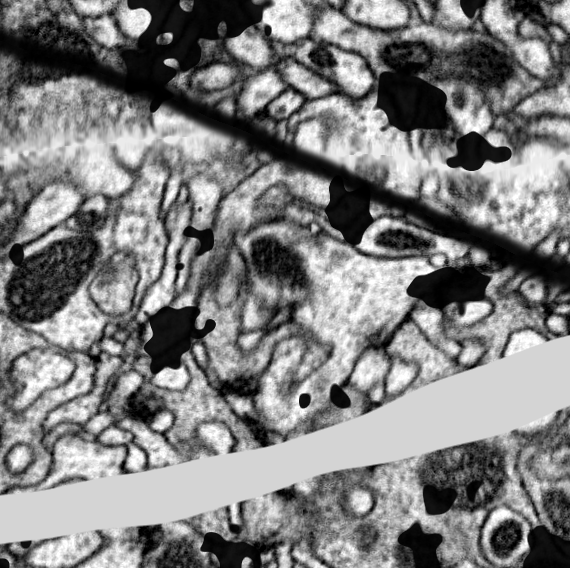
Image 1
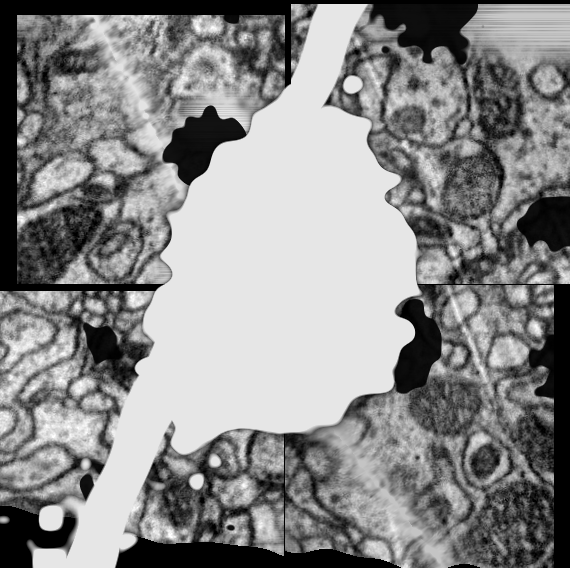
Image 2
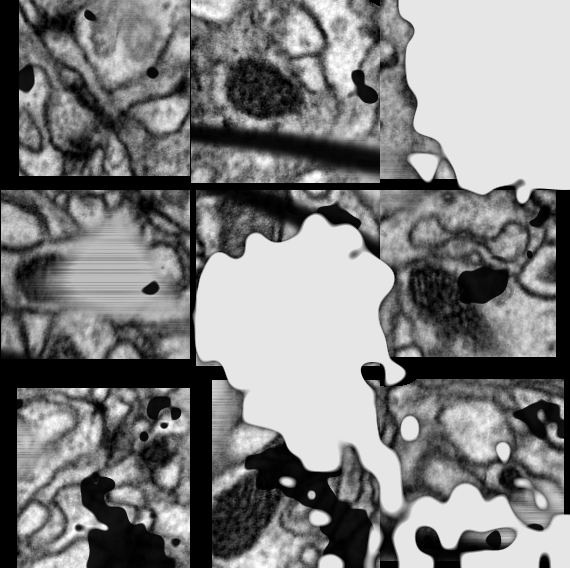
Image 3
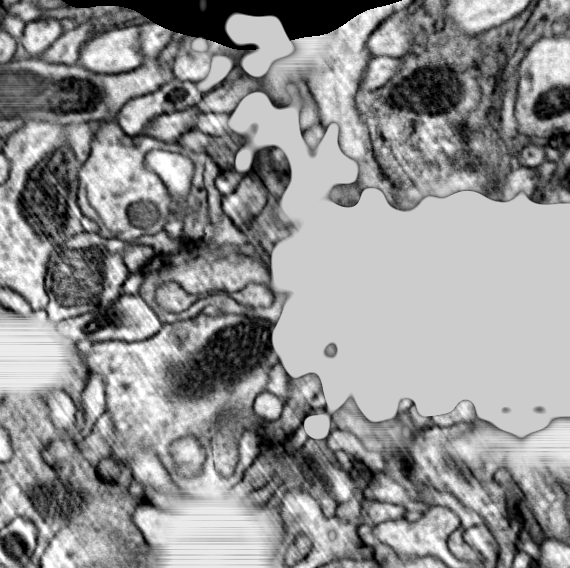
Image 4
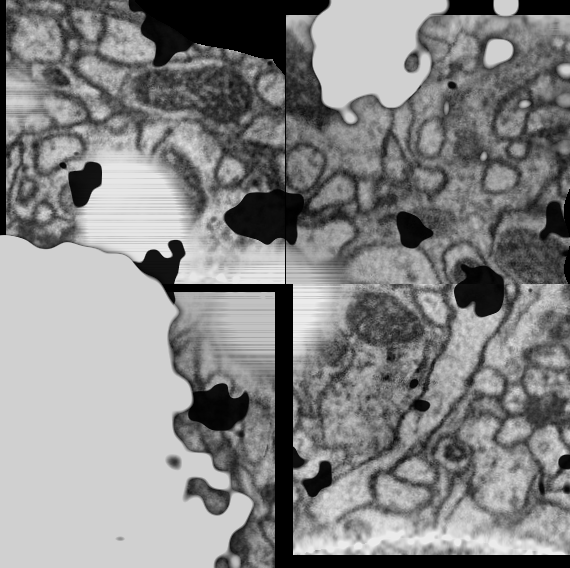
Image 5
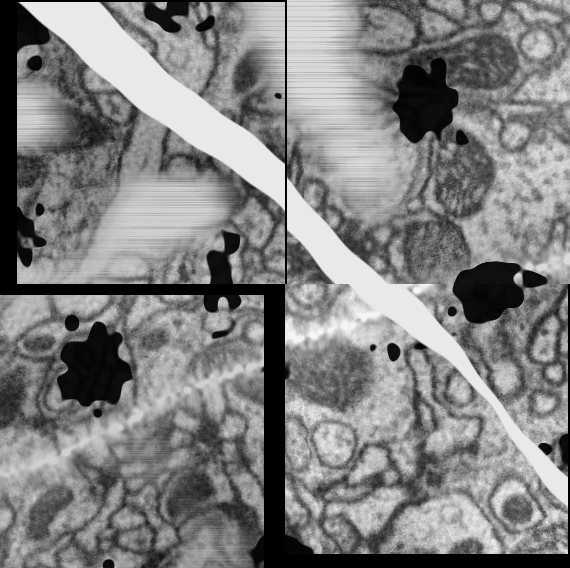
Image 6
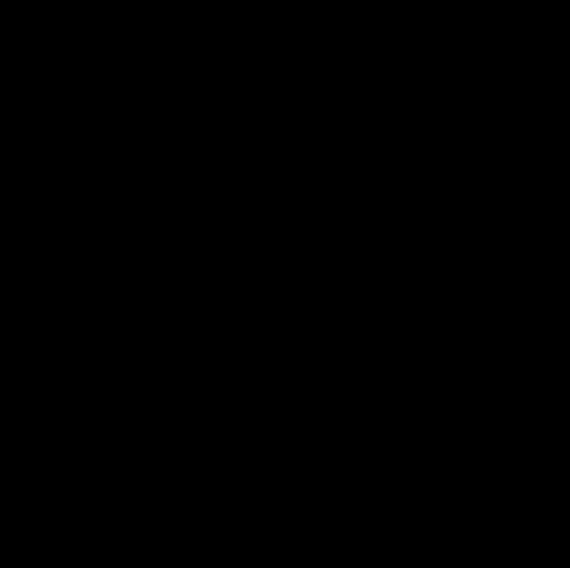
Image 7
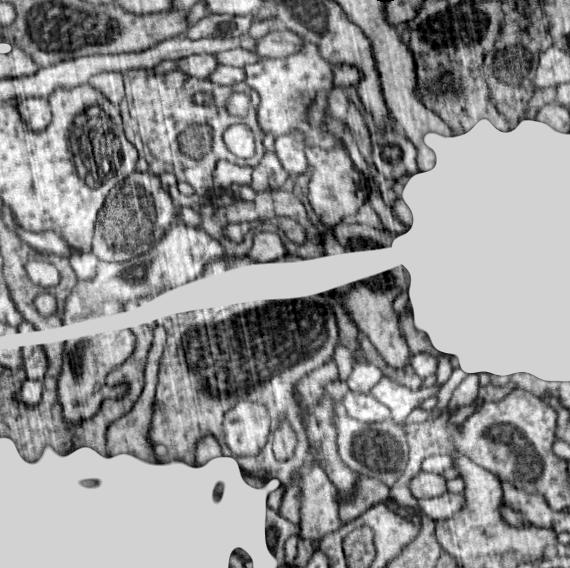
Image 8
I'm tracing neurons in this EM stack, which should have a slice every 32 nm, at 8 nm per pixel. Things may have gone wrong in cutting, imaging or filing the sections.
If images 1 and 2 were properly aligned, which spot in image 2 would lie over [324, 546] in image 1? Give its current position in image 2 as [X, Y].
[325, 491]

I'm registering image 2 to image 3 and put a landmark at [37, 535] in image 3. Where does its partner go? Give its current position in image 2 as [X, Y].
[7, 438]

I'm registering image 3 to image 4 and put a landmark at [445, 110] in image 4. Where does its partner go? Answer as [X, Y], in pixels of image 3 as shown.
[247, 110]

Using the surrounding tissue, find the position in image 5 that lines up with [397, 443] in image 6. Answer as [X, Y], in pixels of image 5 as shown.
[364, 180]

